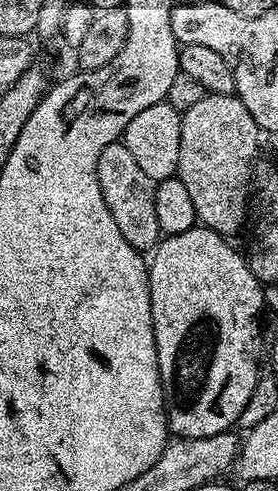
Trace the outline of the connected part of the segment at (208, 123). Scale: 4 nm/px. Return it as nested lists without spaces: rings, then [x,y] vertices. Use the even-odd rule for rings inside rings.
[[[210,94],[199,100],[194,107],[182,111],[180,122],[180,142],[176,175],[186,185],[190,193],[191,204],[195,207],[198,221],[217,234],[233,236],[233,233],[246,225],[248,217],[248,201],[251,197],[252,168],[258,157],[261,131],[255,124],[243,104],[235,94]]]

